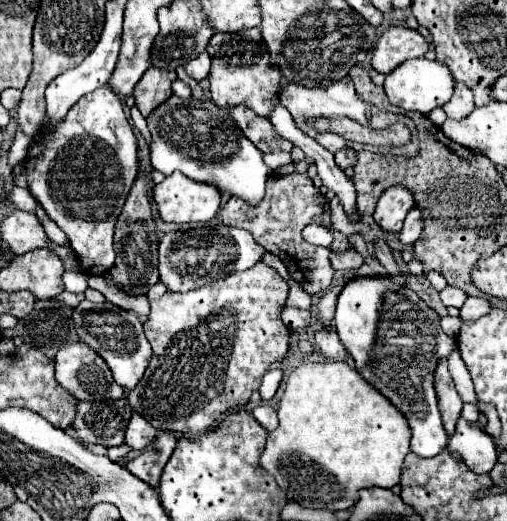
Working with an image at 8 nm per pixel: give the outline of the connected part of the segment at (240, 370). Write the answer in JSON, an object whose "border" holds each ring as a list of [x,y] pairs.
{"border":[[[260,261],[242,273],[216,279],[188,293],[166,291],[160,299],[150,301],[152,311],[144,323],[144,331],[154,349],[154,355],[136,389],[128,393],[128,401],[134,411],[156,429],[196,435],[204,433],[228,409],[246,405],[250,395],[260,389],[264,371],[268,371],[272,363],[282,361],[288,353],[290,331],[280,319],[280,311],[284,309],[286,299],[286,279],[282,279],[276,269]]]}

